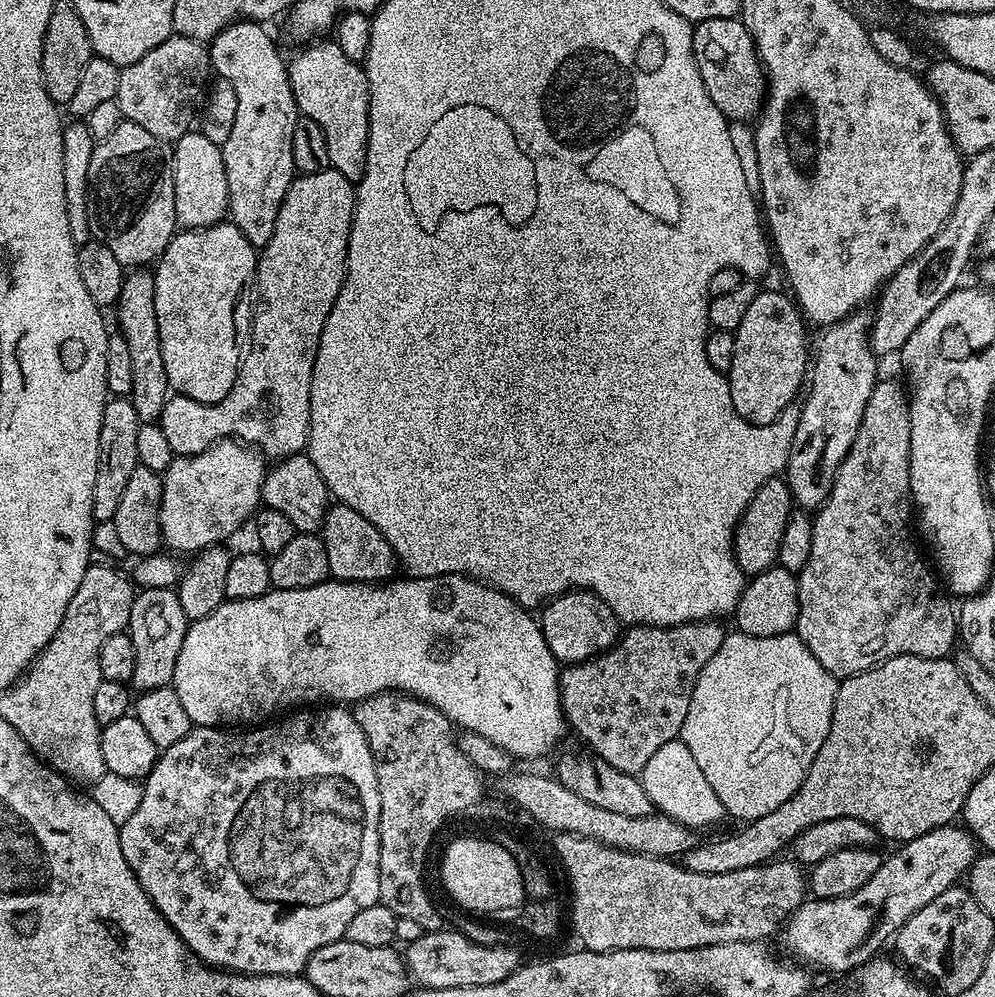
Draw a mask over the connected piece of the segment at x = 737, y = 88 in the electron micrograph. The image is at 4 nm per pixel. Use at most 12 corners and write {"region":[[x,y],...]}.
{"region":[[739,18],[692,29],[706,94],[729,122],[759,117],[766,73]]}

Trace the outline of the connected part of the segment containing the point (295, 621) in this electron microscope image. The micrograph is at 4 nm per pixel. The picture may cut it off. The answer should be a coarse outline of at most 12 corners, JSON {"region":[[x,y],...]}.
{"region":[[470,576],[191,621],[193,725],[403,692],[513,758],[566,733],[539,619]]}

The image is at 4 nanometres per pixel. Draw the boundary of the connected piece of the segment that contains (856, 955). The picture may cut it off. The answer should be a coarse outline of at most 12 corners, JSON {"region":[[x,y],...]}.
{"region":[[967,827],[905,840],[854,894],[805,899],[778,939],[851,973],[978,855]]}

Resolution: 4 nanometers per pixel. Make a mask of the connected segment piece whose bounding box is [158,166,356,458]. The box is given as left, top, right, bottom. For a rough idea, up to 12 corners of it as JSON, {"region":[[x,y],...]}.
{"region":[[293,179],[258,252],[250,351],[217,404],[169,395],[177,457],[307,449],[353,181]]}

